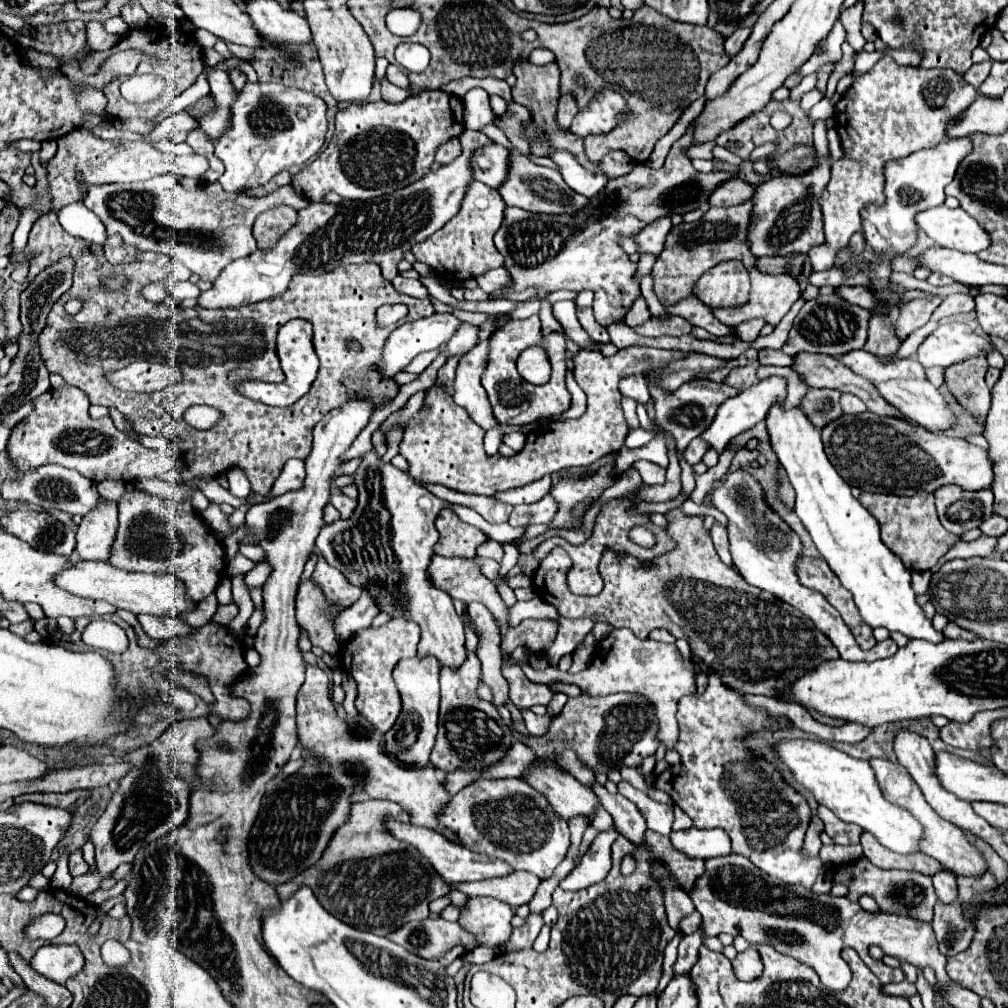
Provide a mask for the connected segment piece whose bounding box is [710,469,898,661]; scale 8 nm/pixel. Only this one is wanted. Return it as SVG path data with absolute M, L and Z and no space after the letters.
M736 469L728 473L724 479L720 479L712 491L712 505L722 511L728 519L726 531L728 531L728 543L730 543L730 553L734 567L738 573L742 573L744 581L760 587L772 595L776 595L780 601L790 603L796 607L800 613L804 613L816 629L820 629L826 637L830 637L833 645L840 651L840 657L846 661L876 661L884 659L896 653L896 643L892 639L886 639L876 643L874 649L864 651L858 647L854 641L854 635L842 621L840 613L824 599L822 593L808 589L800 583L796 575L796 565L802 559L802 543L800 537L790 529L790 525L766 503L766 495L762 491L762 485L744 469Z

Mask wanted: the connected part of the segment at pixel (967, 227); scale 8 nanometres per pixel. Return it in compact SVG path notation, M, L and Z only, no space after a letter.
M946 205L916 215L916 225L934 243L962 253L978 253L990 245L986 231L970 219L964 209L948 209Z

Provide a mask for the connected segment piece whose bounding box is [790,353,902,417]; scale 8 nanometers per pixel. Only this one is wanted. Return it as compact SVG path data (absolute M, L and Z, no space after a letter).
M798 353L792 357L790 369L802 375L810 387L832 387L842 393L854 393L866 403L868 411L886 417L890 415L902 417L892 405L888 405L878 395L878 391L870 381L854 375L848 367L838 363L836 357L818 355L818 353Z

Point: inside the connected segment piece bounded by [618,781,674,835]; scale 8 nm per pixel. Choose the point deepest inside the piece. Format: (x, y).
(660, 817)

